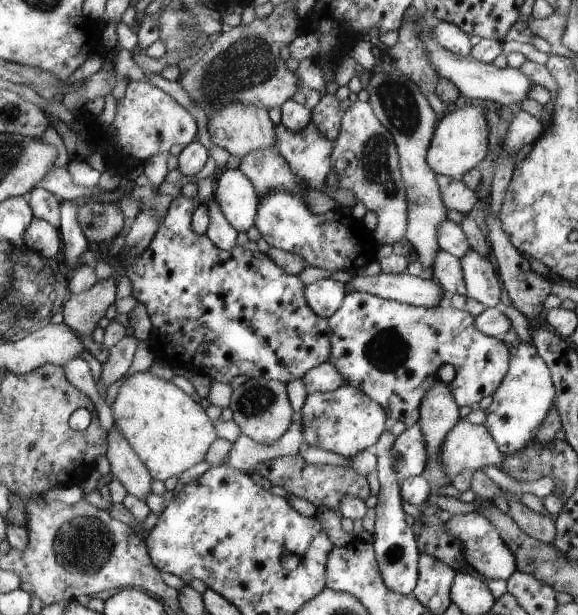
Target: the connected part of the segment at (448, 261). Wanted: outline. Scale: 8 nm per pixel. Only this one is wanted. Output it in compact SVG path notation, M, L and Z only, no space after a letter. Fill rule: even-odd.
M440 251L436 254L433 279L449 296L455 294L464 296L467 294L462 262L448 252Z

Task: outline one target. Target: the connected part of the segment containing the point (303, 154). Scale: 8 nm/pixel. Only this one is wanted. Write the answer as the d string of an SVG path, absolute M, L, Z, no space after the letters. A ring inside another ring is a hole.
M310 121L310 124L306 128L299 131L292 132L288 128L280 123L276 125L276 144L278 144L277 152L281 158L290 166L290 169L296 177L302 178L306 184L307 189L314 190L314 192L322 192L324 190L324 184L326 184L326 176L330 174L330 170L333 170L332 164L330 164L330 152L332 151L332 142L316 128L316 124Z

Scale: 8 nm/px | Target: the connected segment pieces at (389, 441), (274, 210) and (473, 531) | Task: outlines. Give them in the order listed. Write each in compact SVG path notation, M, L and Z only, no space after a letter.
M385 430L379 442L372 447L373 454L378 459L378 480L380 481L380 493L378 494L378 504L376 504L376 526L373 533L372 546L375 547L376 559L379 570L382 572L383 582L387 588L394 590L397 594L408 595L414 591L418 582L418 560L420 560L420 550L418 549L415 533L406 522L406 514L402 507L398 480L394 472L394 442L396 436Z
M272 190L266 196L259 196L259 200L256 230L270 247L298 254L307 267L357 275L367 263L377 260L378 243L373 232L366 229L362 219L357 221L353 218L349 211L337 208L326 213L316 213L304 202L302 194L286 190Z
M456 514L446 522L446 528L450 530L450 534L460 540L462 548L464 548L464 556L470 568L473 568L478 574L482 574L488 579L508 580L519 570L516 567L514 552L510 550L504 542L499 530L493 522L490 522L484 514Z

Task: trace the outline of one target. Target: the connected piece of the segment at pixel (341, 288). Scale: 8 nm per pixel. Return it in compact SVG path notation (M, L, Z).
M321 279L304 288L307 306L321 318L330 318L346 298L346 286L332 279Z

